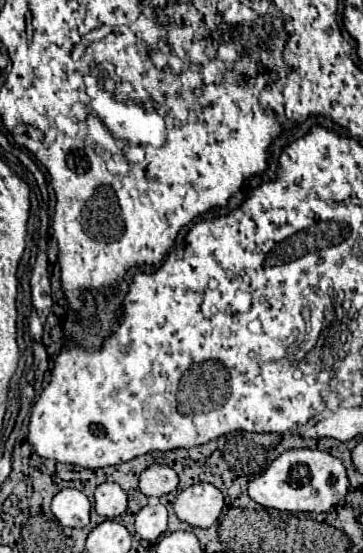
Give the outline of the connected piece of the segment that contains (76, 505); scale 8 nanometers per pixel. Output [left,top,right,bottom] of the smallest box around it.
[52,489,90,529]

